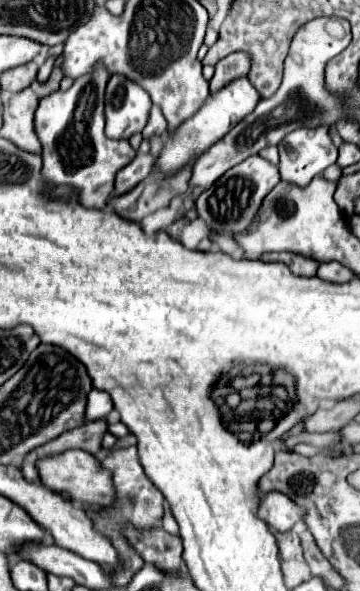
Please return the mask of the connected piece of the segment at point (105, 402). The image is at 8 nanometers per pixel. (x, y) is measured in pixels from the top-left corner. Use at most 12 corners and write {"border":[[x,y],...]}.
{"border":[[93,388],[87,400],[87,420],[101,420],[111,410],[107,392]]}

